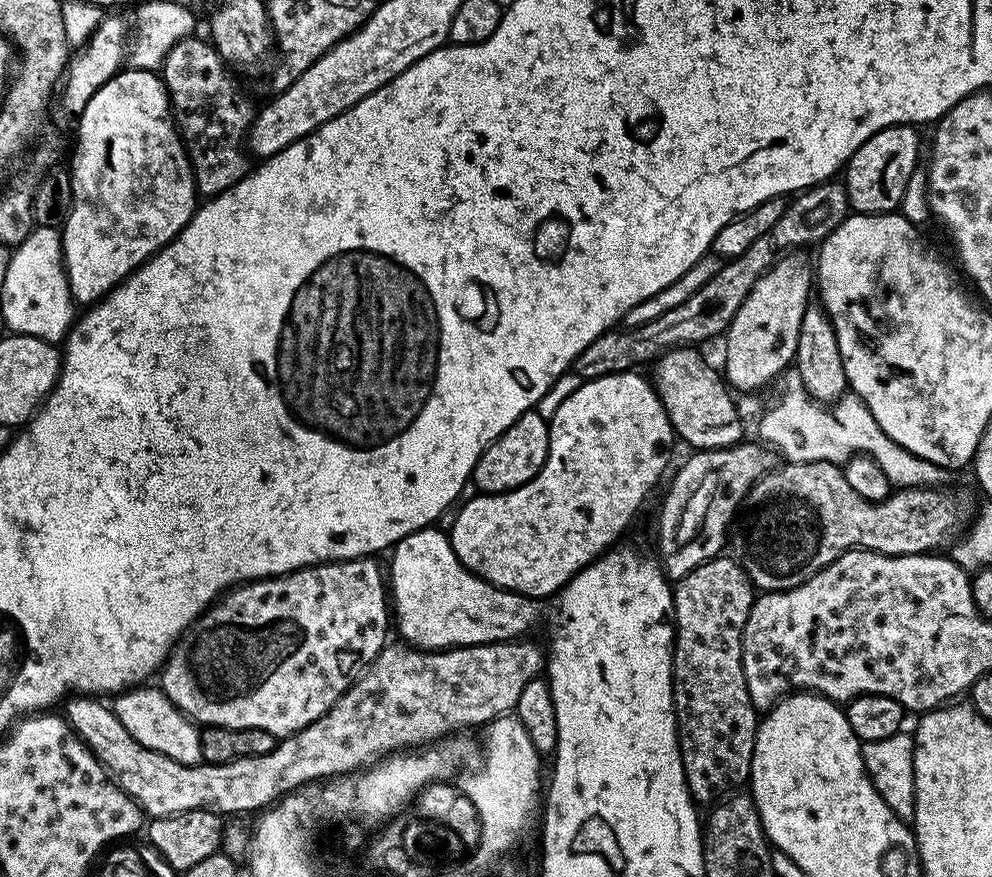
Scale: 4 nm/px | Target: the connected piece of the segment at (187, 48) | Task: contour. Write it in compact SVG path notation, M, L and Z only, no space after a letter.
M187 36L170 49L164 58L162 79L164 89L168 92L168 103L172 105L172 119L180 134L180 141L184 143L184 151L188 153L188 160L192 163L196 191L201 197L211 198L230 190L250 171L249 157L242 145L245 143L248 127L252 124L254 107L252 108L251 102L244 97L243 90L236 85L237 77L216 53L214 45L207 39L199 40L198 36Z

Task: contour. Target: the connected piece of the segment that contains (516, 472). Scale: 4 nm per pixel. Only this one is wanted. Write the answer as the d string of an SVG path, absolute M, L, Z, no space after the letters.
M535 410L523 412L500 437L488 446L478 458L471 479L484 494L513 492L530 482L542 470L548 457L548 421L543 420Z

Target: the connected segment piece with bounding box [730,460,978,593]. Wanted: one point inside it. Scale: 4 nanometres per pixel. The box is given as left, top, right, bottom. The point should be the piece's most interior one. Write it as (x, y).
(798, 518)

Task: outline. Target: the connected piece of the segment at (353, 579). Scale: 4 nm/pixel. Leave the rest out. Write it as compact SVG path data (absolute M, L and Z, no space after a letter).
M372 558L359 560L334 560L331 564L311 564L309 568L299 568L296 572L287 572L284 576L268 576L265 580L249 580L247 584L237 584L229 588L223 596L211 604L199 616L184 635L177 640L164 667L158 676L159 687L178 706L189 720L209 728L253 728L266 730L272 736L283 738L293 736L298 730L310 726L312 720L318 719L338 702L344 692L349 692L353 684L367 672L376 655L384 649L390 628L390 604L386 599L386 576L380 573L377 561Z

